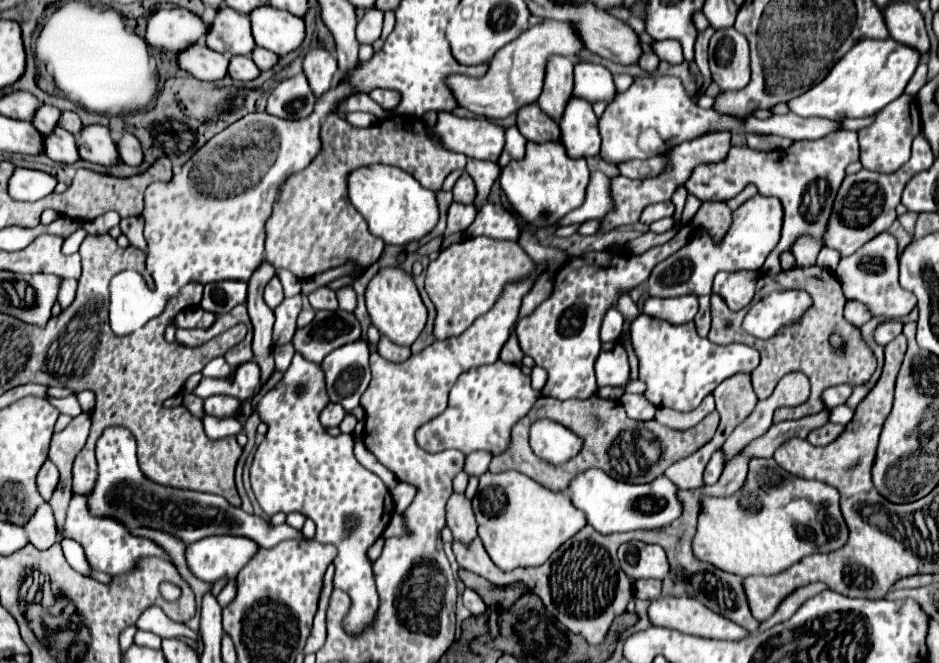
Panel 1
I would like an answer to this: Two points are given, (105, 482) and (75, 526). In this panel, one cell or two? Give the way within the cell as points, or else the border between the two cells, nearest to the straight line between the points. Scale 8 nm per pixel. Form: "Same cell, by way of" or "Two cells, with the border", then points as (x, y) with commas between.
Two cells, with the border (85, 495), (90, 515), (97, 518), (116, 519), (118, 523), (122, 523), (131, 532)

